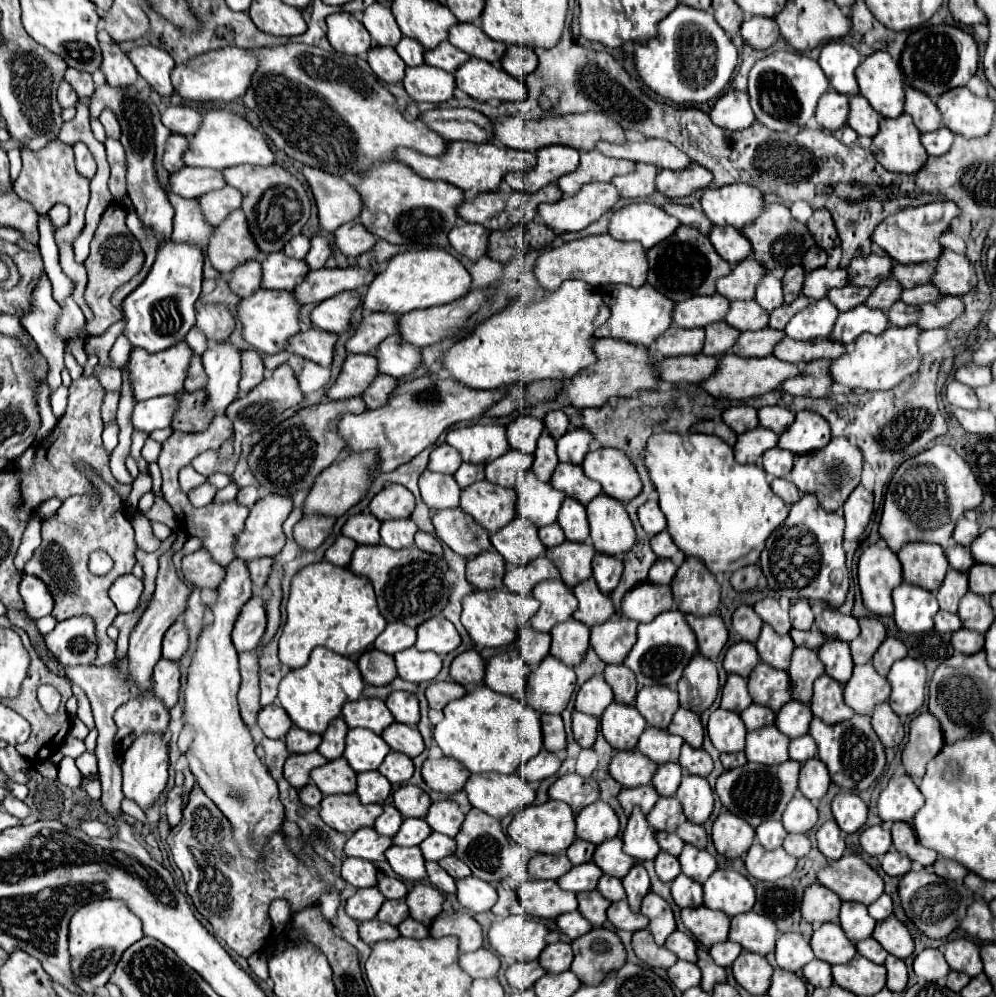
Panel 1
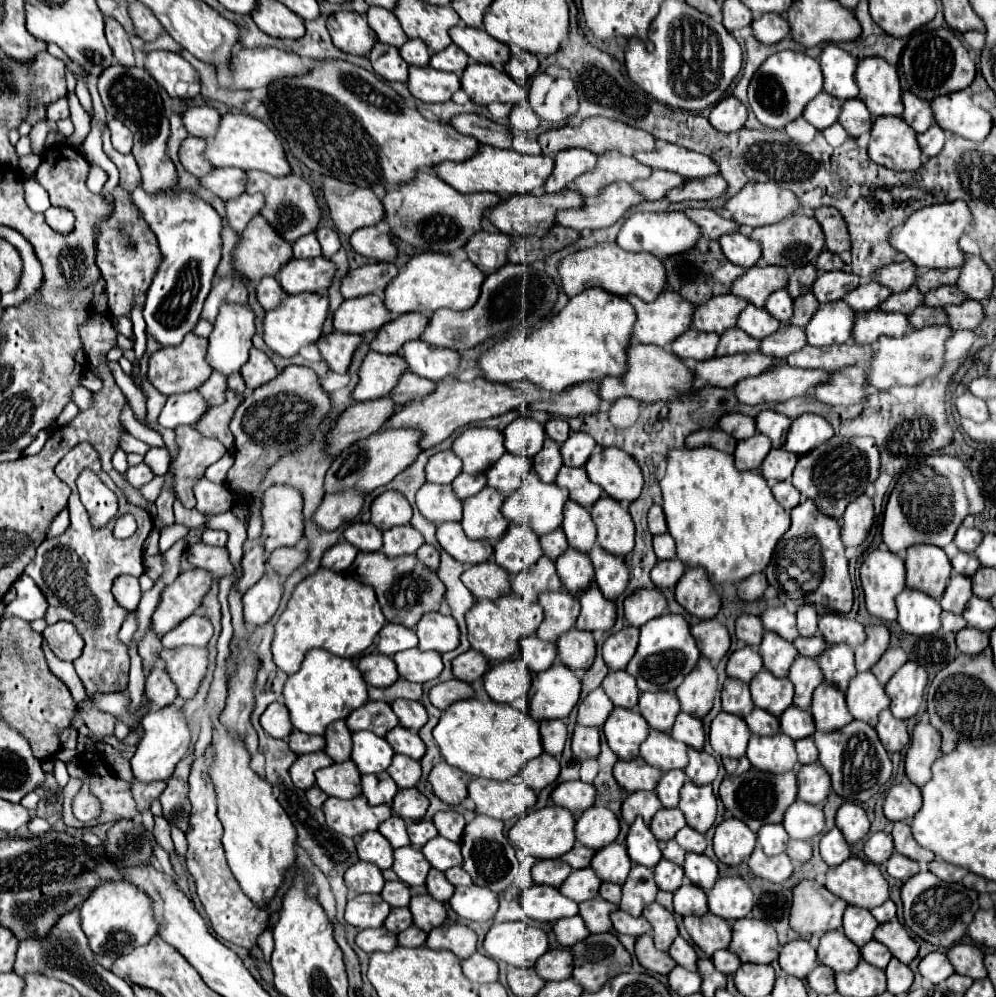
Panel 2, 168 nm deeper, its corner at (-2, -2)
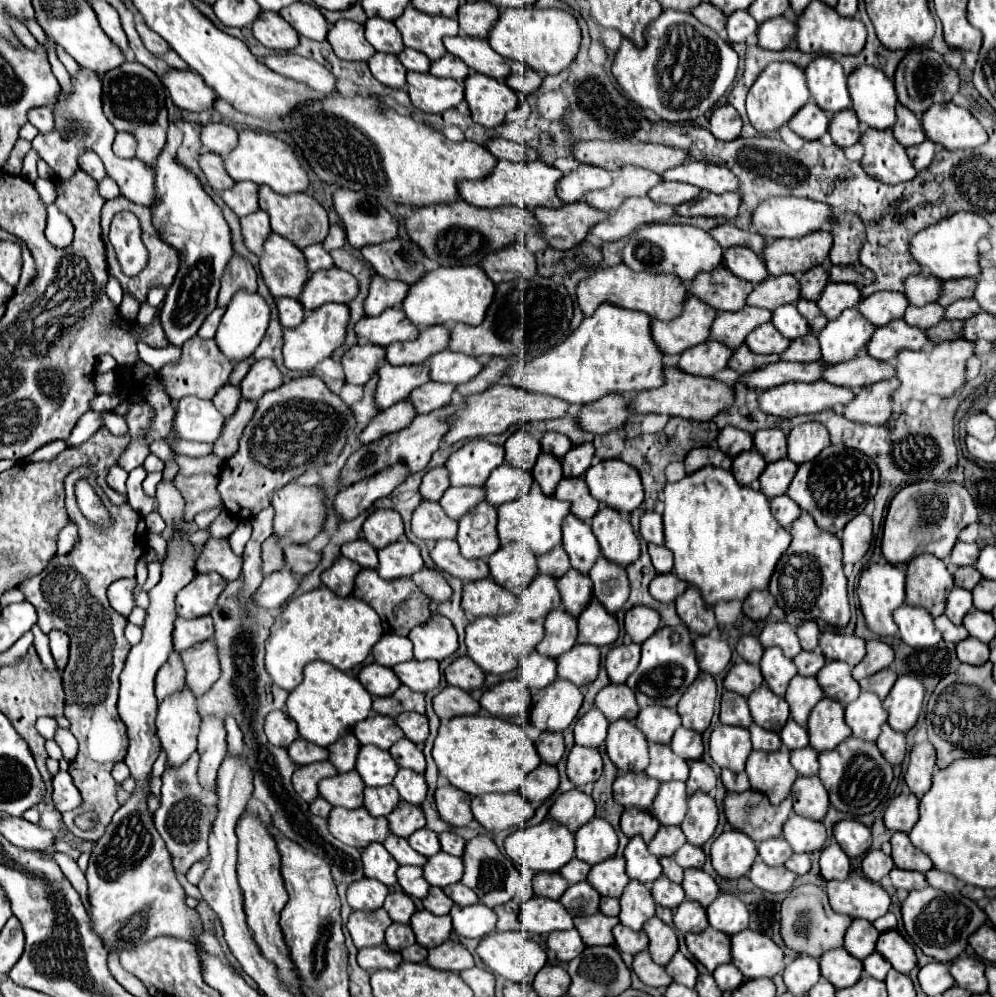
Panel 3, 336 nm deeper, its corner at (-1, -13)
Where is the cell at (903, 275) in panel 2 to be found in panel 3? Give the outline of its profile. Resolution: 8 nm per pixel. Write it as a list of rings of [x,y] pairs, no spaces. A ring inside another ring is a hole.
[[[922,272],[922,274],[912,274],[904,280],[904,296],[912,306],[924,306],[928,302],[936,302],[940,294],[940,282]]]

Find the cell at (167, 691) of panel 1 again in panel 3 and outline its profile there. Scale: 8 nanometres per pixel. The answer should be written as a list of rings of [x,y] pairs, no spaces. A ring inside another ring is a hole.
[[[206,640],[184,650],[180,656],[186,668],[186,688],[190,688],[196,698],[204,696],[220,676],[216,644]]]

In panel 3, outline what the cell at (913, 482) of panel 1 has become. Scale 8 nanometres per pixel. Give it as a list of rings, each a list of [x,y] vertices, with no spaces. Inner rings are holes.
[[[920,480],[902,488],[890,502],[884,536],[882,554],[890,564],[906,564],[914,556],[928,552],[936,558],[950,556],[958,534],[962,528],[978,520],[978,510],[964,486],[954,480]]]

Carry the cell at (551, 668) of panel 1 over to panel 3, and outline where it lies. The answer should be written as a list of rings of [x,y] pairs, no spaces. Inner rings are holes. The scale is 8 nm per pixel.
[[[556,678],[536,692],[530,720],[538,730],[562,732],[570,726],[582,706],[582,692],[572,682]]]

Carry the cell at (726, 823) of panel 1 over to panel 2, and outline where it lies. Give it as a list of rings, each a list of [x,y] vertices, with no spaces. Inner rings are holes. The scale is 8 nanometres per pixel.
[[[729,817],[717,825],[713,837],[713,849],[721,863],[739,865],[755,849],[757,835],[739,819]]]

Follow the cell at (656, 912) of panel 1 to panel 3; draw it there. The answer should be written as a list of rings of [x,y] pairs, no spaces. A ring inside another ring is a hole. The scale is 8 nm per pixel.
[[[650,918],[644,924],[644,932],[650,938],[650,946],[648,952],[652,954],[652,960],[660,966],[666,966],[670,962],[670,958],[674,956],[674,952],[678,950],[678,938],[676,932],[666,926],[660,918]]]

